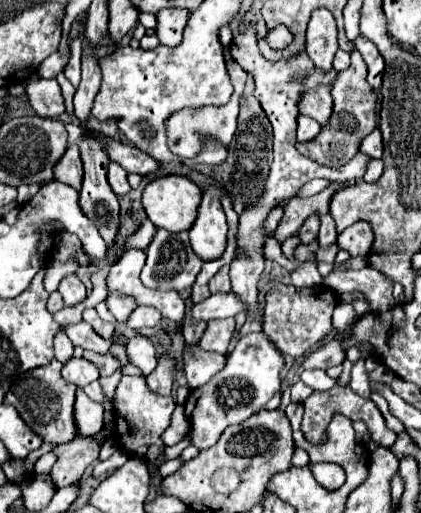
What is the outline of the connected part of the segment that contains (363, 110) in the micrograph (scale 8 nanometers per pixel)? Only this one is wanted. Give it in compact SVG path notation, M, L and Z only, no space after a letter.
M353 51L351 53L351 67L347 71L341 71L337 81L333 83L331 93L333 93L335 107L333 107L333 117L331 117L329 125L307 145L297 143L297 149L305 157L313 159L319 165L327 165L327 167L341 167L355 157L361 141L377 127L377 113L375 113L377 95L365 77L367 77L367 65L365 65L361 53Z

